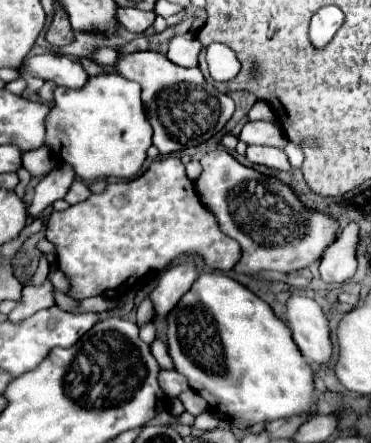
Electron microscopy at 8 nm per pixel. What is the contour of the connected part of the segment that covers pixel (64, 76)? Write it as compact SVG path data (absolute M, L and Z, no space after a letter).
M41 54L41 56L29 58L27 72L43 80L51 80L57 86L65 86L73 90L85 86L89 80L89 74L81 66L81 62L59 54Z

